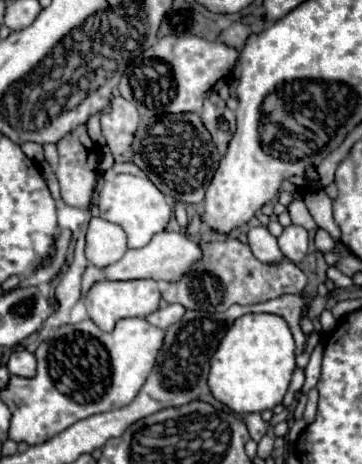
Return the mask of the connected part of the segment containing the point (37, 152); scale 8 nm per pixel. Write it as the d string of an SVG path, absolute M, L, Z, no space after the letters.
M27 142L27 144L23 144L21 146L21 150L31 158L31 160L35 160L37 164L41 164L45 158L43 158L43 146L41 144L31 144L31 142Z

